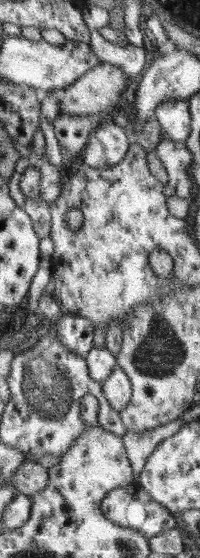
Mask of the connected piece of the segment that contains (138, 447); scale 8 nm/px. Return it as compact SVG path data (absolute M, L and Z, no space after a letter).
M177 419L175 422L169 423L168 425L154 428L153 431L143 433L130 431L123 439L135 472L136 481L140 479L146 467L146 463L150 455L155 452L155 449L164 442L164 440L175 436L183 426L184 424Z

